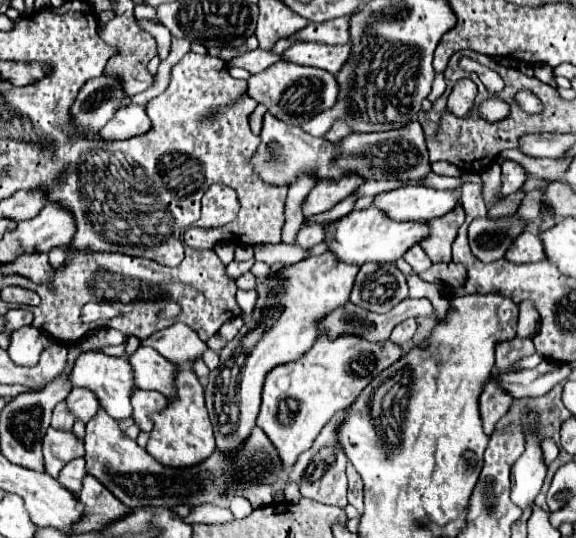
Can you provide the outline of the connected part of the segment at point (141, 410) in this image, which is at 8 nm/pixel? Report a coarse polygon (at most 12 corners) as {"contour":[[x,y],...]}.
{"contour":[[160,392],[132,394],[134,422],[142,432],[154,426],[150,416],[168,406]]}

